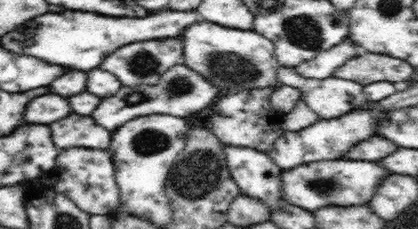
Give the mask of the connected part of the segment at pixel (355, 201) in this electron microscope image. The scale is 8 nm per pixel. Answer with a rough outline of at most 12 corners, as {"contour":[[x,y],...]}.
{"contour":[[312,162],[280,174],[282,199],[309,211],[368,204],[378,162]]}

